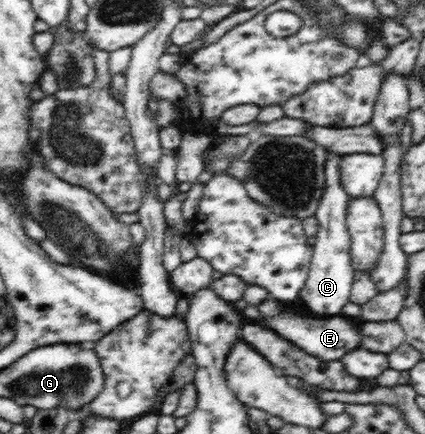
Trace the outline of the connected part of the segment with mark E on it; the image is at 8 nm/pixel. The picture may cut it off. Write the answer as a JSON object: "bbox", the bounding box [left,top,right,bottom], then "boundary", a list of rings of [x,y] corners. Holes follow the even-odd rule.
{"bbox":[257,299,360,361],"boundary":[[[274,299],[262,301],[257,307],[260,312],[260,321],[267,327],[274,330],[280,337],[303,349],[308,355],[313,355],[322,361],[338,361],[348,351],[358,347],[360,320],[352,321],[352,319],[348,319],[343,315],[316,318],[311,315],[301,314],[293,306],[287,306]],[[354,323],[358,323],[358,327]]]}

